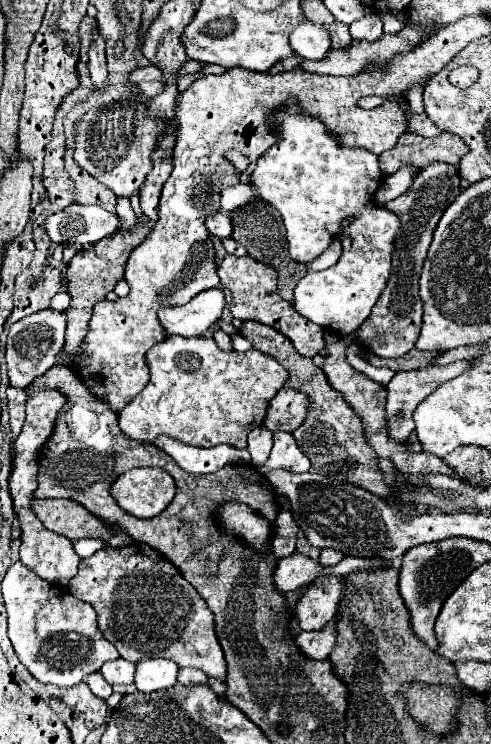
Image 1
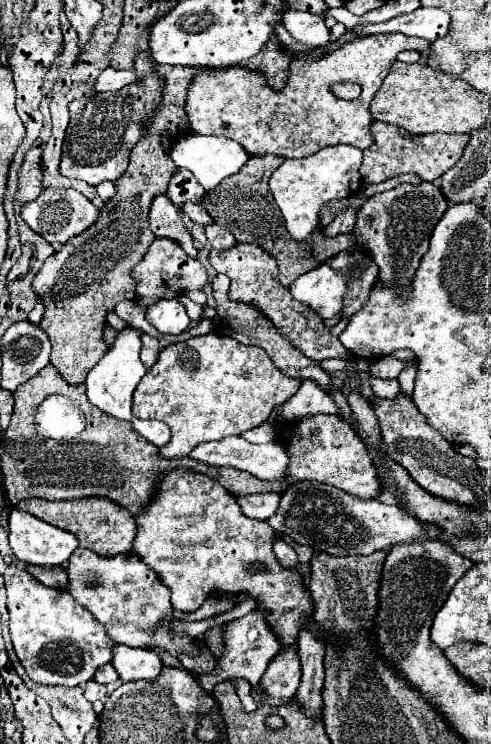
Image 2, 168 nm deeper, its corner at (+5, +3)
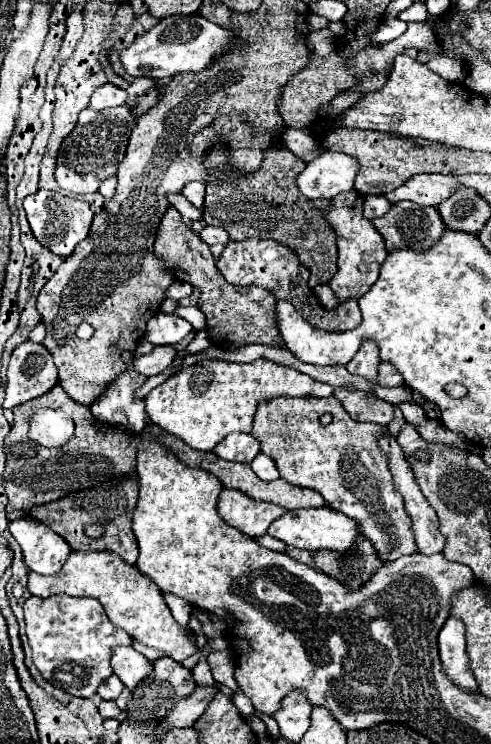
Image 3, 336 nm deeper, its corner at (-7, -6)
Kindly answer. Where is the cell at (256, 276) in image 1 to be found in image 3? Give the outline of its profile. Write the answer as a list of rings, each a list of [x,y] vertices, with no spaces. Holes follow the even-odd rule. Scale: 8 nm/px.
[[[252,238],[252,240],[242,240],[242,242],[228,242],[224,252],[220,254],[218,270],[230,284],[238,284],[238,286],[256,284],[270,290],[278,300],[292,302],[296,310],[300,310],[300,316],[312,322],[312,326],[316,326],[318,330],[344,332],[344,330],[356,328],[361,323],[362,314],[356,300],[348,300],[340,308],[326,312],[320,306],[320,300],[316,298],[314,290],[308,288],[308,270],[296,260],[296,254],[290,248],[274,240]]]

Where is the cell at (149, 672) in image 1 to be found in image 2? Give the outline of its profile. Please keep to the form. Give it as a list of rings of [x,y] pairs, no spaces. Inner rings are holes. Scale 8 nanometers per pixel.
[[[128,645],[112,647],[112,665],[122,681],[136,681],[136,679],[152,681],[154,677],[160,675],[162,669],[162,661],[154,651],[136,649]]]

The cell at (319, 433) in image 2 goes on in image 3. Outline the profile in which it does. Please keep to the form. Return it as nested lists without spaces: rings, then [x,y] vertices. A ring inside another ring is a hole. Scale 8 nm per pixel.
[[[328,396],[328,398],[274,398],[266,404],[260,404],[256,418],[254,418],[254,428],[252,428],[252,436],[256,440],[260,440],[260,450],[264,454],[268,454],[270,458],[274,458],[278,472],[286,482],[320,492],[330,508],[340,510],[346,516],[360,522],[360,530],[364,532],[364,536],[374,544],[374,548],[378,550],[382,560],[390,562],[400,556],[414,554],[414,552],[418,552],[418,548],[414,544],[410,518],[404,510],[404,500],[396,492],[396,488],[392,484],[392,474],[388,470],[386,456],[382,454],[382,450],[376,444],[376,436],[380,432],[382,432],[382,428],[378,424],[372,426],[372,424],[354,422],[342,410],[340,402],[334,396]],[[326,412],[332,414],[330,424],[320,422],[320,416]]]

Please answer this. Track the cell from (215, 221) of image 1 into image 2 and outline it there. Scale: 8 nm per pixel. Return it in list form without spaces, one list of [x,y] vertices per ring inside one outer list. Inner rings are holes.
[[[184,203],[184,205],[182,205],[182,213],[188,215],[194,223],[200,223],[200,225],[208,225],[208,223],[212,223],[212,219],[206,215],[206,209],[204,209],[202,205]]]

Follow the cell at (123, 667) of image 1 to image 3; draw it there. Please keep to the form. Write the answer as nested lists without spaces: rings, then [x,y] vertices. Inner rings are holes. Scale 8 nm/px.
[[[112,674],[110,678],[106,678],[106,680],[98,686],[98,696],[100,696],[102,700],[116,700],[122,690],[124,690],[124,684],[120,682],[120,678],[116,678],[116,674]]]

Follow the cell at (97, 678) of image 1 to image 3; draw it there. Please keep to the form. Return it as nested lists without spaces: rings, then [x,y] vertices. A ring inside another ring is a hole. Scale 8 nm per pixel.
[[[102,700],[98,704],[98,712],[104,716],[104,718],[116,718],[120,714],[120,708],[116,706],[116,702],[112,700]]]

